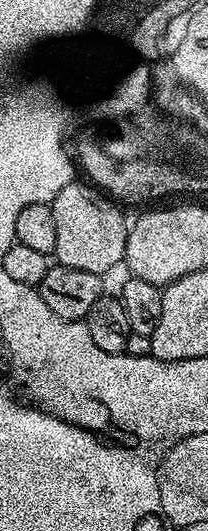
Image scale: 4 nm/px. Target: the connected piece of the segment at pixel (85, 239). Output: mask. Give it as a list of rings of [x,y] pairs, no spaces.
[[[78,183],[64,186],[64,190],[60,190],[60,194],[56,194],[56,198],[49,203],[52,218],[56,218],[56,246],[52,256],[63,268],[88,270],[102,276],[125,261],[128,219],[121,212],[122,208],[93,183]]]

